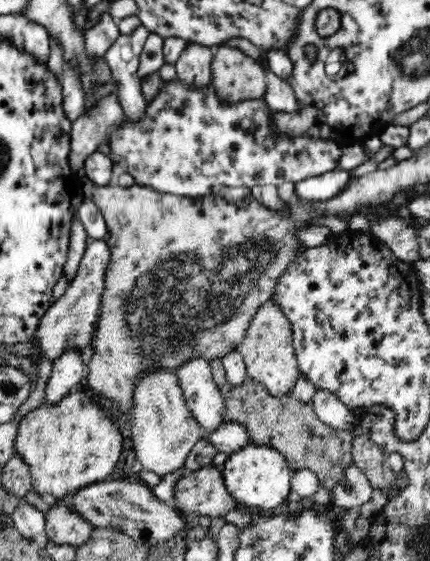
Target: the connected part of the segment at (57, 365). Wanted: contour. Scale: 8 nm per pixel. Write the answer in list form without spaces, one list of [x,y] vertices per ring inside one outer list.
[[[68,349],[52,365],[43,403],[45,405],[58,404],[70,394],[72,388],[85,381],[85,375],[86,366],[83,363],[83,353]]]

